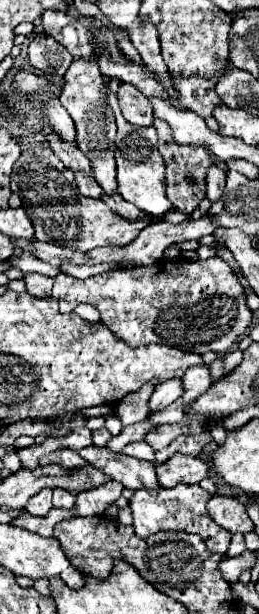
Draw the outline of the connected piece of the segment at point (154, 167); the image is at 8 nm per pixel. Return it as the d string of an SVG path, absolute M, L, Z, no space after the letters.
M109 91L109 101L113 107L113 115L117 119L117 137L115 137L115 159L117 159L117 185L119 193L125 201L133 203L145 213L151 213L153 217L161 217L167 211L173 209L173 203L169 201L165 189L165 161L161 159L157 151L157 133L155 127L137 127L123 119L119 111L119 103L115 93Z

